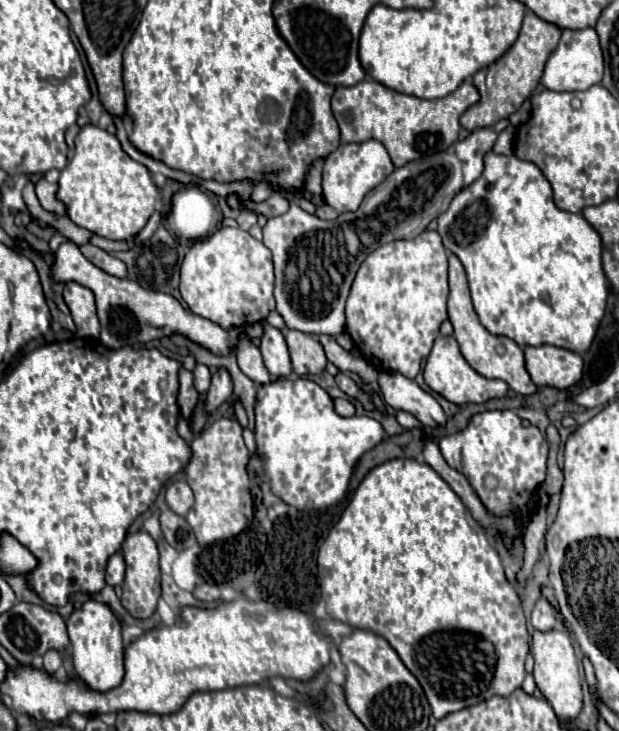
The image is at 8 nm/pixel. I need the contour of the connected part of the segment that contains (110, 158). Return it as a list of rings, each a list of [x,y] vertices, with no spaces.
[[[88,124],[76,136],[74,158],[62,170],[56,198],[66,204],[68,218],[108,240],[134,240],[154,212],[158,188],[150,172],[140,162],[134,162],[120,146],[114,134]]]

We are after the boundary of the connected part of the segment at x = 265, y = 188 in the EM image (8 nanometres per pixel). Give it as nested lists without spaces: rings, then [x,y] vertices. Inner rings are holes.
[[[260,182],[260,184],[254,186],[254,190],[252,190],[252,194],[250,194],[250,200],[258,204],[258,202],[264,202],[270,194],[272,194],[272,186],[266,184],[266,182]]]

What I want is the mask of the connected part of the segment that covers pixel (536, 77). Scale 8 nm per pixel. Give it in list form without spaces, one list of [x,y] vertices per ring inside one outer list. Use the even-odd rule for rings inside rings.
[[[528,10],[524,16],[520,36],[512,44],[512,48],[502,58],[498,58],[494,64],[474,74],[474,86],[480,92],[480,100],[462,114],[460,124],[466,130],[476,130],[476,128],[494,126],[498,120],[514,114],[524,104],[524,100],[534,92],[534,88],[540,84],[546,60],[556,50],[560,42],[560,34],[562,30],[558,26],[538,18],[532,10]]]

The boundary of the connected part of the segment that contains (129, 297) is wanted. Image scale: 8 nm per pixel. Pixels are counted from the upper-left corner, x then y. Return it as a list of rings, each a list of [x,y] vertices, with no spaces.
[[[64,242],[54,252],[54,264],[50,266],[50,278],[54,284],[74,280],[82,286],[88,286],[94,292],[94,298],[98,304],[98,318],[100,318],[100,326],[102,326],[100,342],[110,348],[146,344],[154,338],[162,338],[162,336],[170,336],[174,332],[180,332],[180,334],[188,336],[192,342],[208,348],[210,352],[224,356],[224,354],[228,354],[228,350],[232,346],[236,346],[240,330],[246,330],[246,334],[250,334],[250,338],[262,336],[260,324],[224,330],[206,318],[200,318],[192,312],[186,312],[182,308],[182,304],[170,294],[158,294],[154,290],[144,290],[142,286],[138,286],[136,282],[130,282],[128,278],[110,276],[104,270],[100,270],[98,266],[94,266],[90,260],[86,260],[74,242]]]

